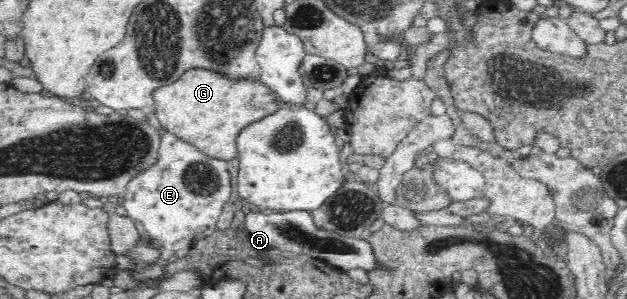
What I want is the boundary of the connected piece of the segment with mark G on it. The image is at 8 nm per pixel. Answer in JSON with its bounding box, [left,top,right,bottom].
[150,68,278,161]

